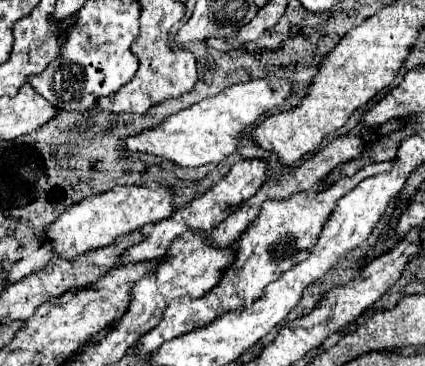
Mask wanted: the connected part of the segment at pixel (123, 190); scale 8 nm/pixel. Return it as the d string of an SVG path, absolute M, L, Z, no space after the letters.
M115 186L113 190L85 198L83 202L67 208L55 222L45 226L43 238L51 244L53 254L63 260L73 260L75 256L89 252L93 248L107 246L119 236L135 232L147 224L155 224L171 216L171 188L149 188L149 186Z

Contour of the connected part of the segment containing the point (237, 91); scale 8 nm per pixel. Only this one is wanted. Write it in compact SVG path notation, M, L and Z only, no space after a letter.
M269 76L245 84L235 84L217 96L205 98L195 106L167 116L161 124L147 128L125 140L127 152L149 154L169 160L181 168L199 168L203 164L223 162L227 156L237 152L237 140L241 132L257 122L265 112L283 104L291 96L291 84L287 80Z

